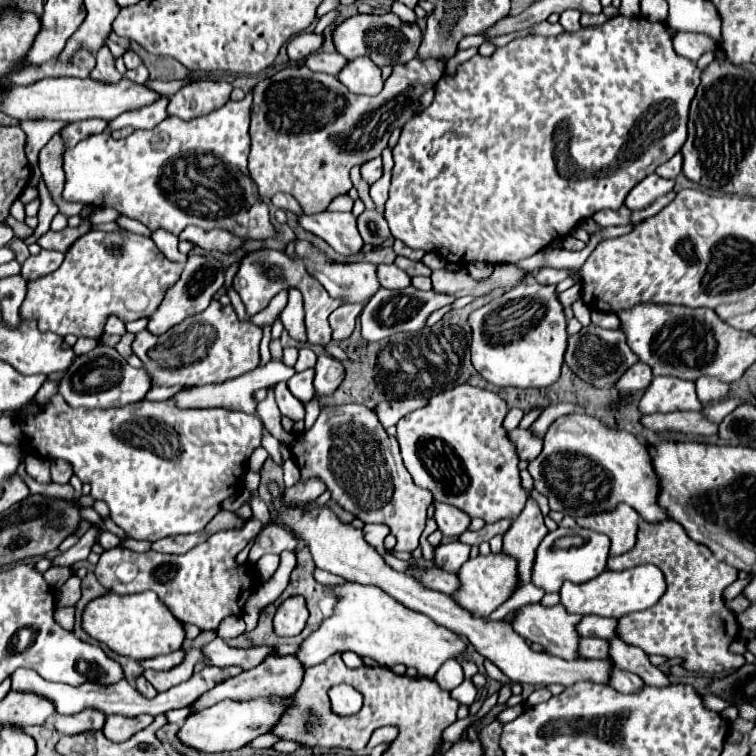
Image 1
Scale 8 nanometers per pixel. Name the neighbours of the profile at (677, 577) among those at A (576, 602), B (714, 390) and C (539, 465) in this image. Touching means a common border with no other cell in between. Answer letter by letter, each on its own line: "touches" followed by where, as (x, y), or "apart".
A: touches (638, 565)
B: apart
C: touches (654, 523)

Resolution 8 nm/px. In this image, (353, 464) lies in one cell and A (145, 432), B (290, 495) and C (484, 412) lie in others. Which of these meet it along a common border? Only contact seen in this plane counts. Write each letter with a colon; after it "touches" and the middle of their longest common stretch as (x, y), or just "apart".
A: touches (260, 419)
B: touches (315, 478)
C: touches (409, 472)

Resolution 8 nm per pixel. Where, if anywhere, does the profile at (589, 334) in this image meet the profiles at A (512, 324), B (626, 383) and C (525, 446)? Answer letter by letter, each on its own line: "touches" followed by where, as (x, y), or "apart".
A: touches (565, 350)
B: touches (625, 371)
C: apart

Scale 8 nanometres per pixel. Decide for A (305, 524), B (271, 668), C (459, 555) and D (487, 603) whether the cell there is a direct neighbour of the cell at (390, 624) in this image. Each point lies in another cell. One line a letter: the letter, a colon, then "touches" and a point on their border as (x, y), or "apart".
A: touches (407, 606)
B: touches (299, 661)
C: apart
D: apart

